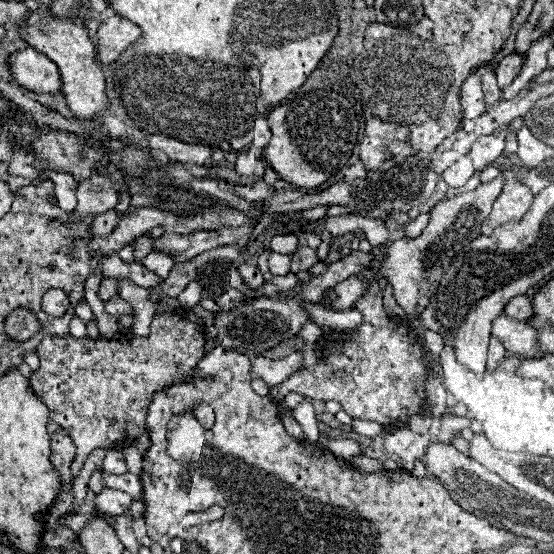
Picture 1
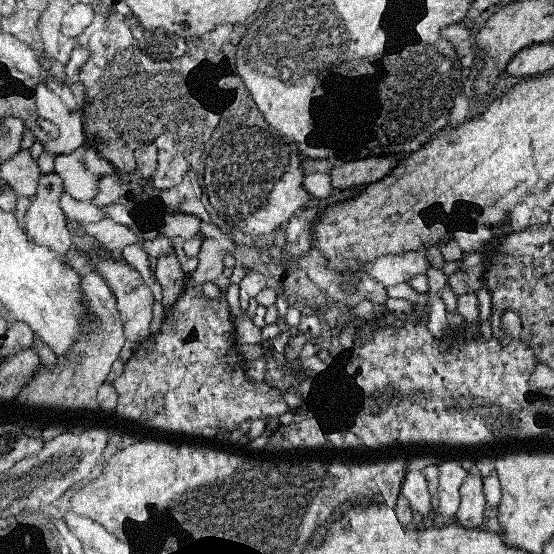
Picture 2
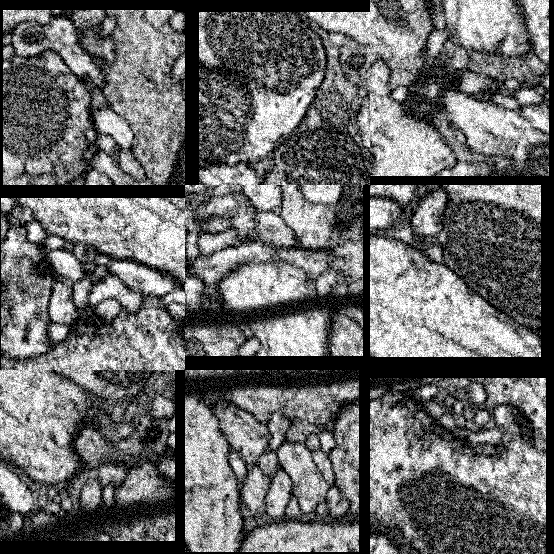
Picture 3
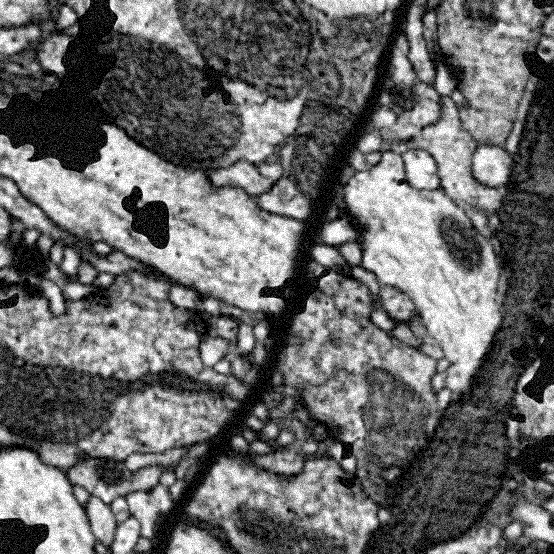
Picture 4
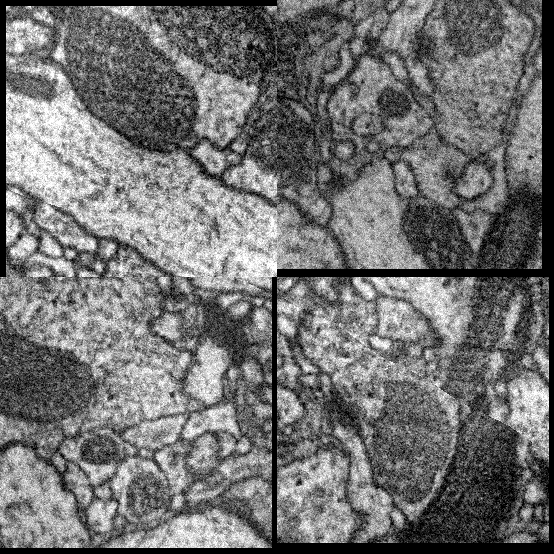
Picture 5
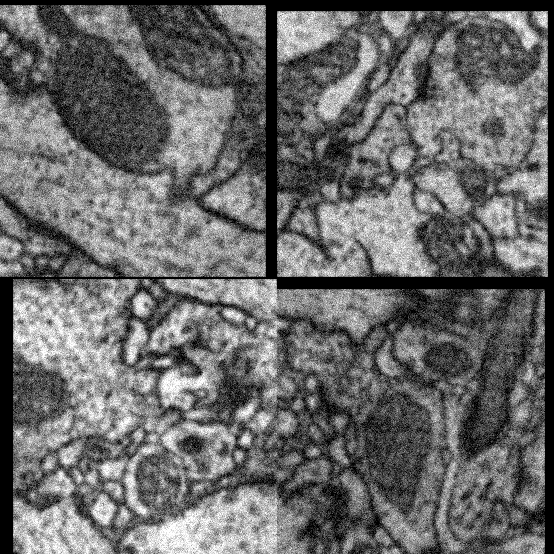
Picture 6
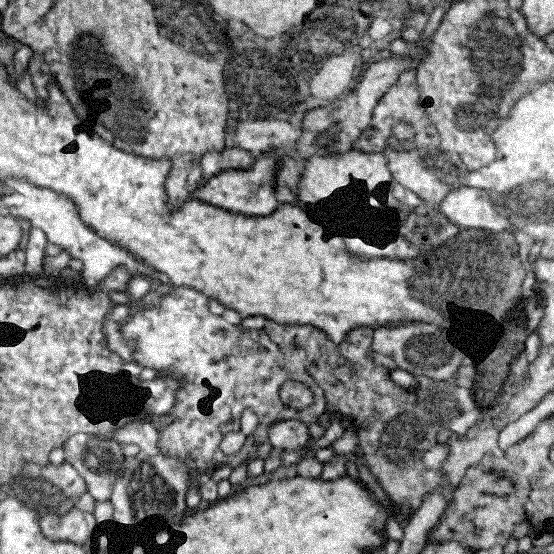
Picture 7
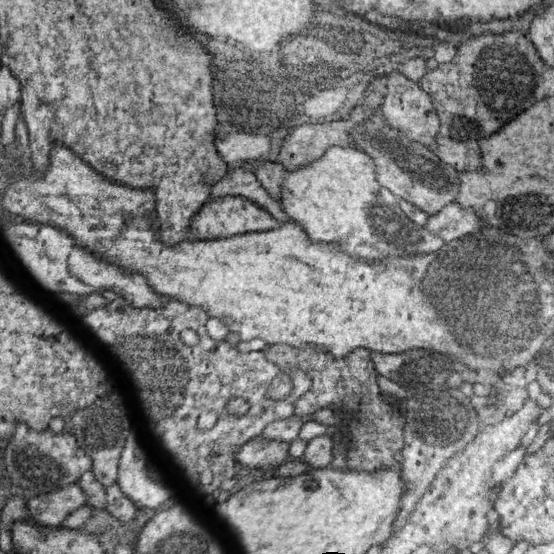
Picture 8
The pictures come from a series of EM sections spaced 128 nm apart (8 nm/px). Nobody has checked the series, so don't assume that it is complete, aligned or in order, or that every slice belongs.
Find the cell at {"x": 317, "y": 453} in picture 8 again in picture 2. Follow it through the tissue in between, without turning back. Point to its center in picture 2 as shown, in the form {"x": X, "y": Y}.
{"x": 237, "y": 515}

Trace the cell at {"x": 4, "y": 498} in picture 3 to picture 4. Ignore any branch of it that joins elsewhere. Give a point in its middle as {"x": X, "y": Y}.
{"x": 247, "y": 340}

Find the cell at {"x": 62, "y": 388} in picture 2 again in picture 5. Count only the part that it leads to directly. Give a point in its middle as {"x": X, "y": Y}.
{"x": 406, "y": 251}

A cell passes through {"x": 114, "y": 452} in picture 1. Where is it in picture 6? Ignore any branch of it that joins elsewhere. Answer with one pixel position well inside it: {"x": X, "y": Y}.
{"x": 154, "y": 480}

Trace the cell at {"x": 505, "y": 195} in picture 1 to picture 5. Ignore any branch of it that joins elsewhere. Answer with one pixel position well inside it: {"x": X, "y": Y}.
{"x": 437, "y": 166}

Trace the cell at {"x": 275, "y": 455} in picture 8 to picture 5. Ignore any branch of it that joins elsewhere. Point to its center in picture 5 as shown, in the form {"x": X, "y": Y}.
{"x": 292, "y": 410}

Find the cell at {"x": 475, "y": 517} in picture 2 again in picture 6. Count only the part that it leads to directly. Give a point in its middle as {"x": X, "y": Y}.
{"x": 57, "y": 493}

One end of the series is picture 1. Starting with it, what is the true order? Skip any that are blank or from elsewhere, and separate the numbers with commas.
1, 2, 3, 4, 5, 6, 7, 8

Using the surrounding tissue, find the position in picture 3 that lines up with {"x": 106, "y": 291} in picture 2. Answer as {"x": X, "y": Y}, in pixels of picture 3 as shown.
{"x": 250, "y": 293}

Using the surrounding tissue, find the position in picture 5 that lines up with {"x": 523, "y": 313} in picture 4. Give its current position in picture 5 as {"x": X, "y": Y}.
{"x": 511, "y": 311}

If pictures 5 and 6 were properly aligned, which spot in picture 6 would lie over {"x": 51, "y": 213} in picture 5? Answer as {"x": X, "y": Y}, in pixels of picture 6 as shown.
{"x": 9, "y": 214}

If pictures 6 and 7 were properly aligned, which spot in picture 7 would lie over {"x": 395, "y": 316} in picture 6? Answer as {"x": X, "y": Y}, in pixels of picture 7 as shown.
{"x": 382, "y": 305}

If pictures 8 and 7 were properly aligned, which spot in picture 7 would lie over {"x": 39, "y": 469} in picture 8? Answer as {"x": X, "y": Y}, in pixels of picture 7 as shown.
{"x": 36, "y": 490}

